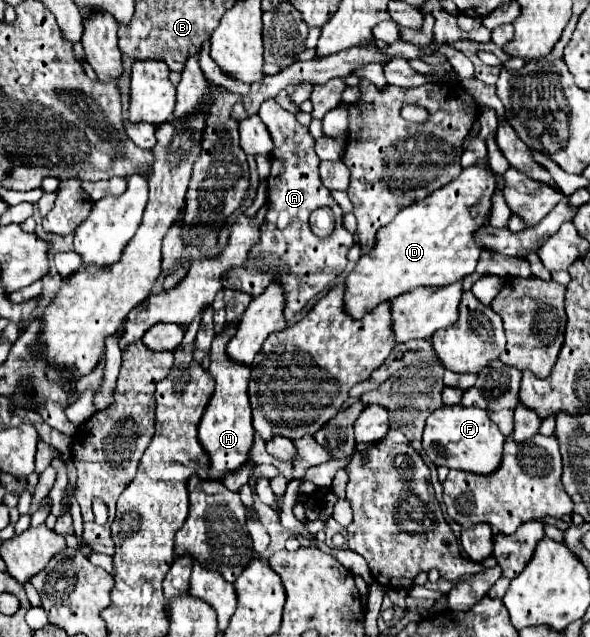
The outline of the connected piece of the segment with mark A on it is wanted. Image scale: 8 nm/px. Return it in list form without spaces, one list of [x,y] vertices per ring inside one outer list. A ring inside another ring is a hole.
[[[275,98],[265,100],[257,114],[267,124],[275,142],[275,152],[271,154],[271,174],[267,180],[269,210],[261,226],[259,246],[251,250],[243,268],[229,270],[225,274],[225,286],[259,296],[269,282],[281,282],[287,292],[285,318],[291,320],[309,300],[323,292],[333,278],[345,270],[353,236],[343,228],[343,212],[319,178],[321,160],[315,156],[309,130],[295,120],[295,114],[289,114],[285,108],[281,108]],[[319,206],[329,206],[337,216],[337,228],[327,238],[315,236],[309,228],[309,214]],[[257,260],[261,260],[263,266],[257,266]]]

